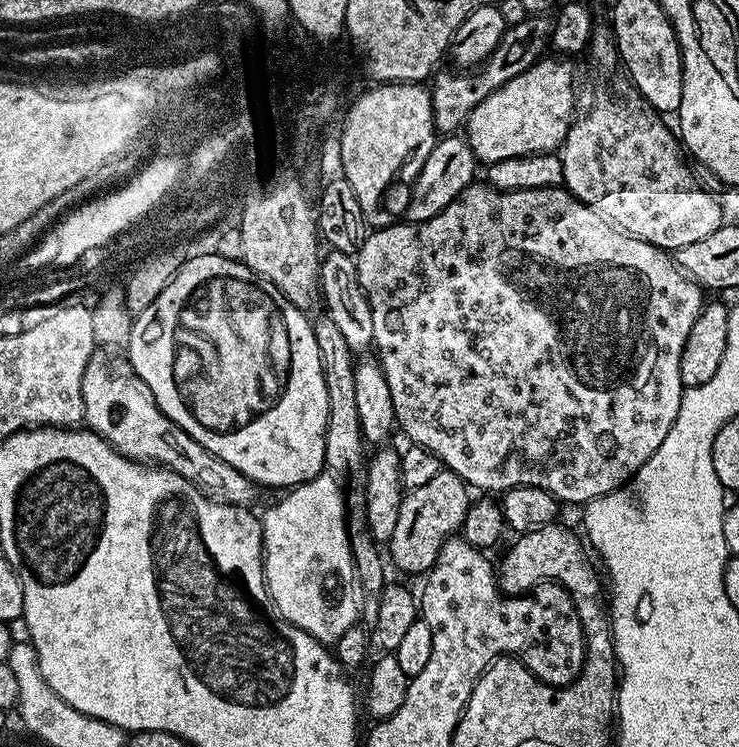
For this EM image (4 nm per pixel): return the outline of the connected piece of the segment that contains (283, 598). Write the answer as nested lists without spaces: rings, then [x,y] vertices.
[[[327,474],[315,476],[312,480],[304,484],[298,484],[295,488],[285,491],[284,496],[273,508],[268,508],[262,512],[262,527],[264,529],[264,581],[268,587],[268,594],[272,597],[272,607],[276,609],[280,619],[306,630],[314,639],[319,640],[325,646],[335,645],[346,630],[350,630],[357,623],[361,615],[360,601],[358,599],[358,587],[355,576],[355,566],[352,561],[351,543],[348,541],[347,526],[345,524],[344,494],[341,485],[334,477]]]

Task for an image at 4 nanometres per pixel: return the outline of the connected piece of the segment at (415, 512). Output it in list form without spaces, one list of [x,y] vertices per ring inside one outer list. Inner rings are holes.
[[[441,470],[430,482],[409,491],[403,497],[398,524],[390,541],[392,560],[404,572],[427,573],[434,566],[440,548],[460,532],[470,507],[470,489],[458,474]]]

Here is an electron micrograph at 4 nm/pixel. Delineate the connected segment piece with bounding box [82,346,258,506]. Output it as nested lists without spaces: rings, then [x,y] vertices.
[[[97,347],[90,362],[86,362],[86,374],[82,374],[82,402],[83,423],[120,455],[182,474],[191,484],[224,504],[252,506],[255,502],[258,485],[234,470],[234,466],[222,462],[222,458],[207,452],[186,430],[166,418],[150,386],[138,378],[127,355]]]

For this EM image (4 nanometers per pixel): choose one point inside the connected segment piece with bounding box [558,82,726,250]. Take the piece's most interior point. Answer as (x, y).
(619, 158)

